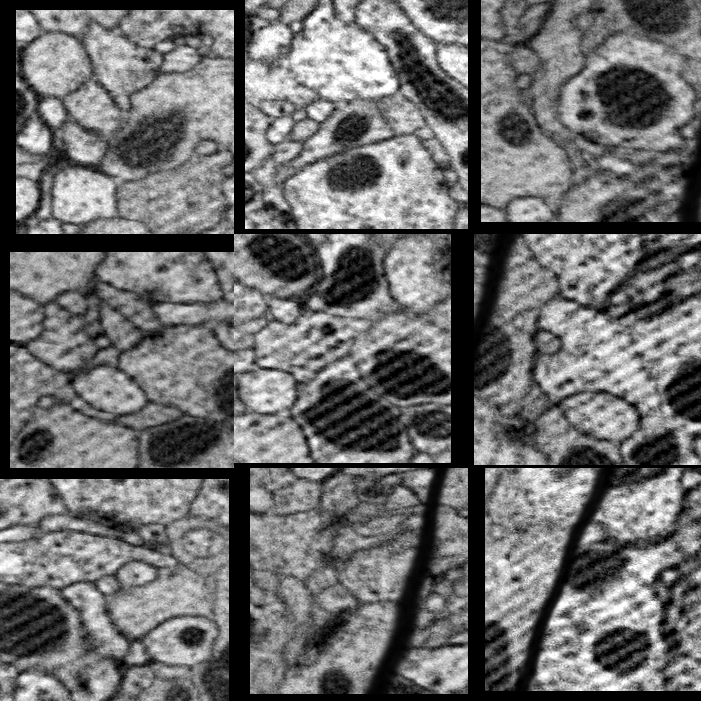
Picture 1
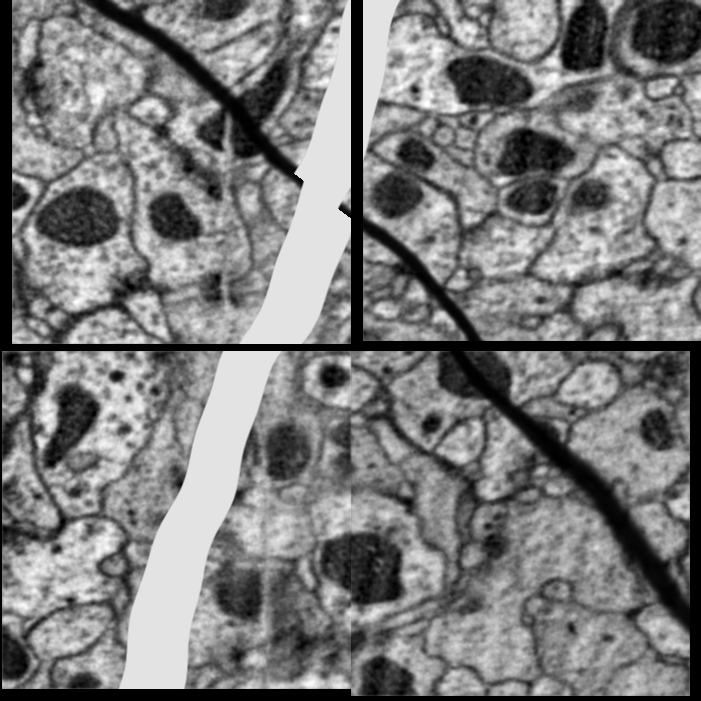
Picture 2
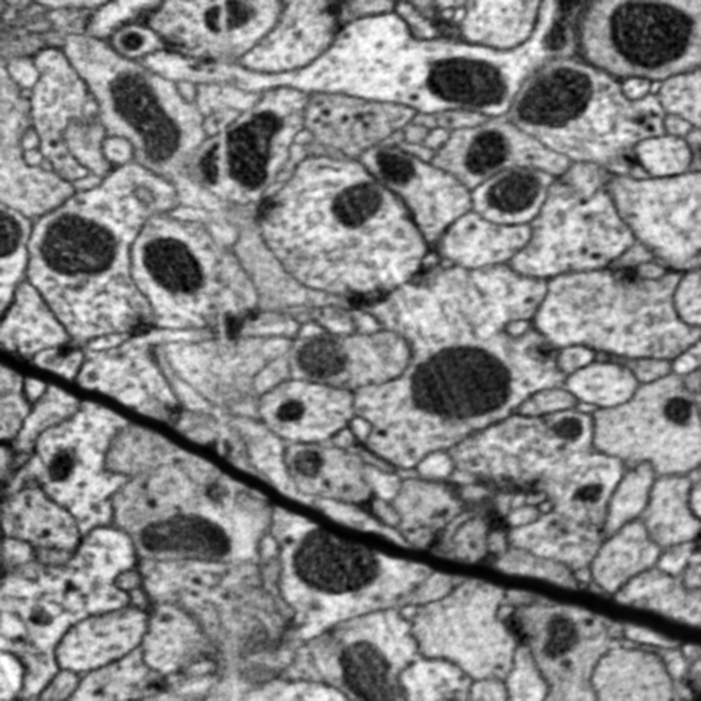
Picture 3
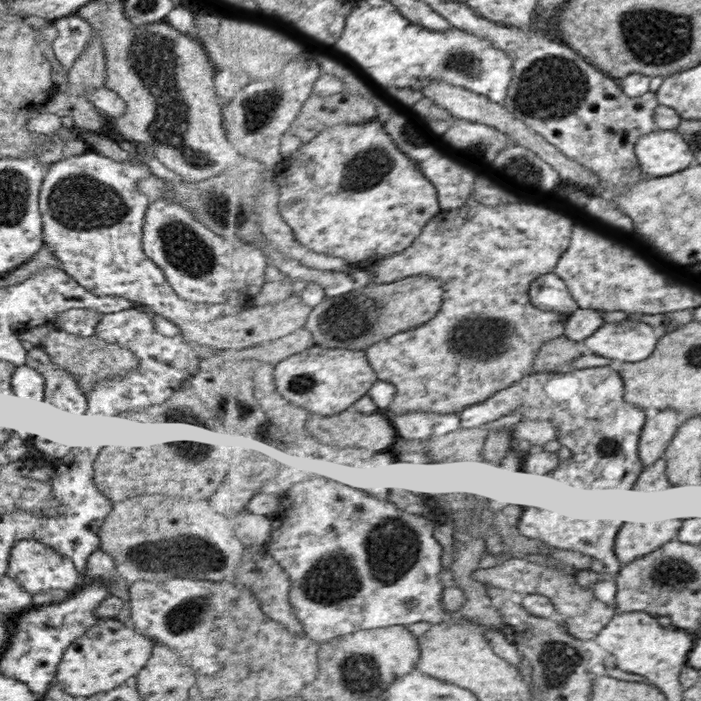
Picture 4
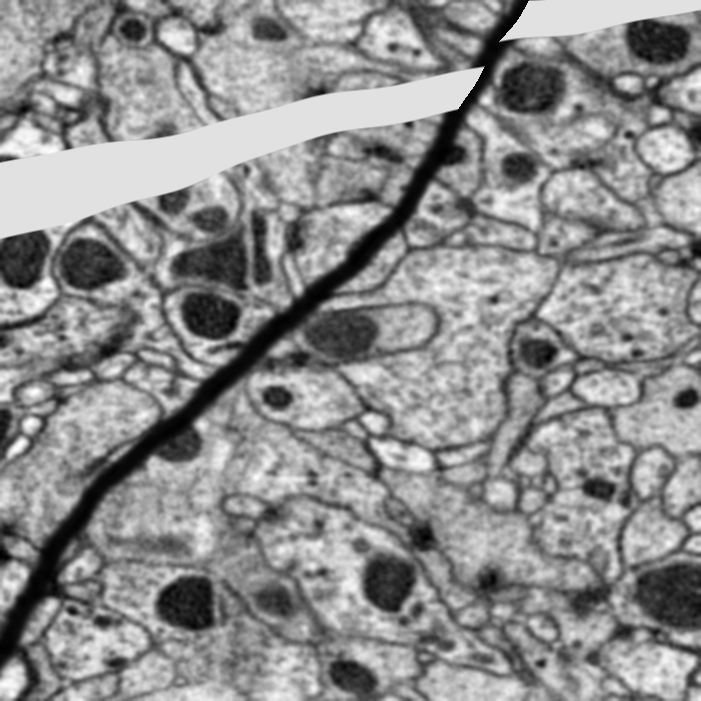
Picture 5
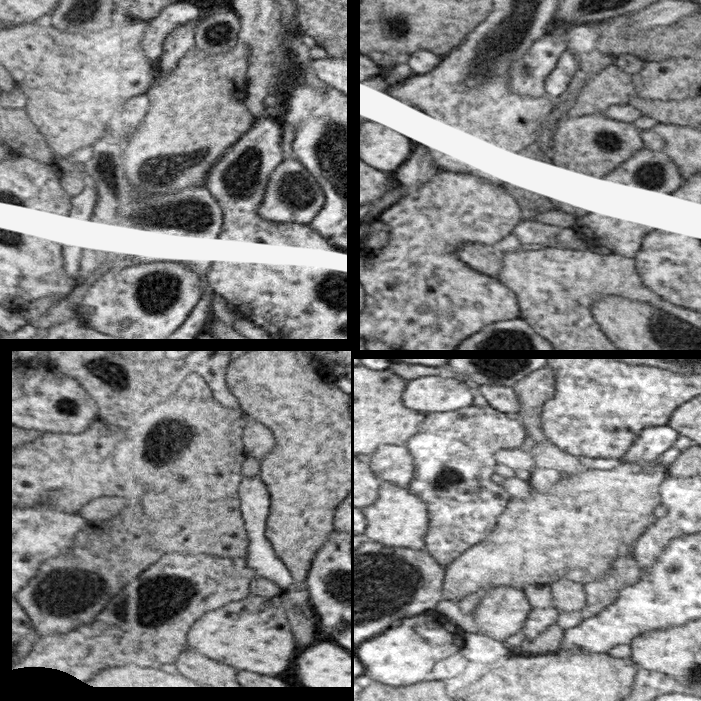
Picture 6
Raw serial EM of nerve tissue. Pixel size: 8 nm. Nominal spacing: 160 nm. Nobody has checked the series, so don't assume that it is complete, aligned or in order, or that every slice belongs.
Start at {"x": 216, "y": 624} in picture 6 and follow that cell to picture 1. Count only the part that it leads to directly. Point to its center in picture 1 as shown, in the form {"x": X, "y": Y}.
{"x": 604, "y": 418}

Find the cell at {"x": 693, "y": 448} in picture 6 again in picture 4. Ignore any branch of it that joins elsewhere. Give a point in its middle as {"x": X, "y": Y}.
{"x": 349, "y": 429}

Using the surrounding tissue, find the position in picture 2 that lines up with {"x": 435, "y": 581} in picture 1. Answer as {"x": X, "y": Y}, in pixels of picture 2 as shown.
{"x": 25, "y": 105}

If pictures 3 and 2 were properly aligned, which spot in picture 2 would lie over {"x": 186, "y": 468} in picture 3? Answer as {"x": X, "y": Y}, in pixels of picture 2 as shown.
{"x": 168, "y": 458}

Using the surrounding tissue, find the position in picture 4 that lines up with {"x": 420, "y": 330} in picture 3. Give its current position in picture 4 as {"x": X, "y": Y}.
{"x": 437, "y": 283}

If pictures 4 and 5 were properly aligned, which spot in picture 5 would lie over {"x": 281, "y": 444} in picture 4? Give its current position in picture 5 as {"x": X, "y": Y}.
{"x": 259, "y": 450}

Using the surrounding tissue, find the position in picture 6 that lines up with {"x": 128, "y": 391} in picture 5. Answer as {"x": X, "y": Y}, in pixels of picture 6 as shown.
{"x": 253, "y": 358}

